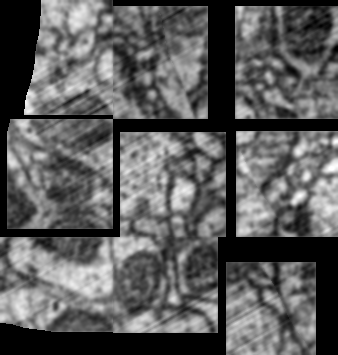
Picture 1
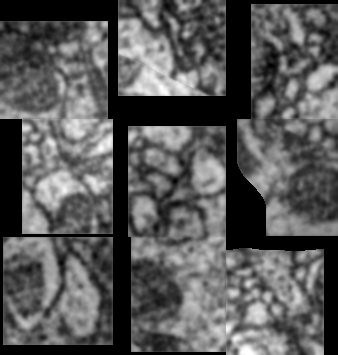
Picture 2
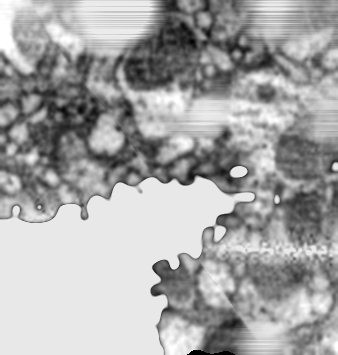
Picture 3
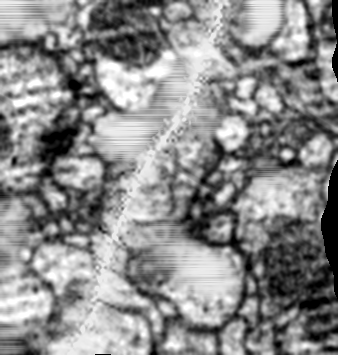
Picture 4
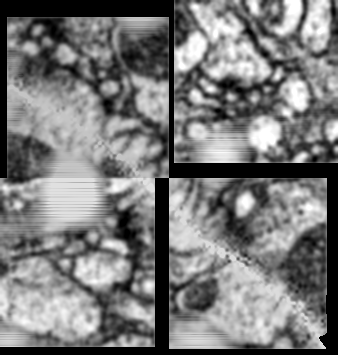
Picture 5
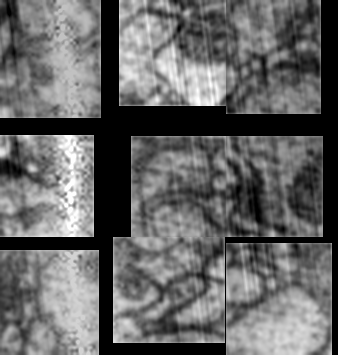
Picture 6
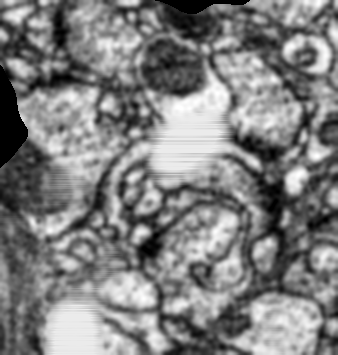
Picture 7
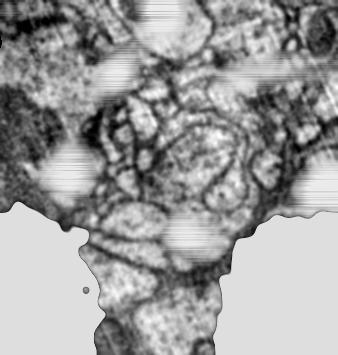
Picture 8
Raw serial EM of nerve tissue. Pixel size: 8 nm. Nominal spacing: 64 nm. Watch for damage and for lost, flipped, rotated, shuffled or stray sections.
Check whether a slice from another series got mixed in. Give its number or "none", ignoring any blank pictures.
none

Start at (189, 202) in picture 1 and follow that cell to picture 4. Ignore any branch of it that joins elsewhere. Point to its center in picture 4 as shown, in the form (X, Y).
(69, 172)

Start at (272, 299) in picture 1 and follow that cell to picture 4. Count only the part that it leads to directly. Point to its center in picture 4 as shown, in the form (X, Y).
(220, 229)

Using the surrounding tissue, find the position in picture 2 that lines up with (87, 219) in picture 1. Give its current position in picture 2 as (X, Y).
(326, 164)

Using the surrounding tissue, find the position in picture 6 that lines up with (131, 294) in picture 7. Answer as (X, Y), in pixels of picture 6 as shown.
(233, 283)

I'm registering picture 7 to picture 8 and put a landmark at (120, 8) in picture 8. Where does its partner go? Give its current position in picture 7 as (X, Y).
(136, 73)

